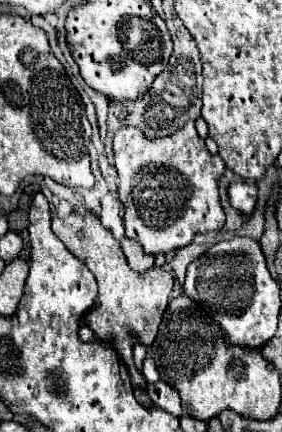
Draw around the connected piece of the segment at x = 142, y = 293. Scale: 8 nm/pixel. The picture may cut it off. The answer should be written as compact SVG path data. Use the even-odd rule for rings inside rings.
M76 211L64 219L54 217L52 231L66 245L66 249L94 273L94 277L98 281L98 303L86 313L88 327L100 339L106 339L106 337L114 339L116 351L124 359L132 383L144 389L146 381L142 381L140 373L136 371L136 367L132 363L132 345L134 343L150 345L154 341L158 325L160 325L162 315L168 305L168 297L174 287L174 275L170 271L158 269L158 267L152 267L144 275L130 271L120 243L100 223L100 219L92 211ZM130 331L134 331L138 335L138 339L130 339Z

